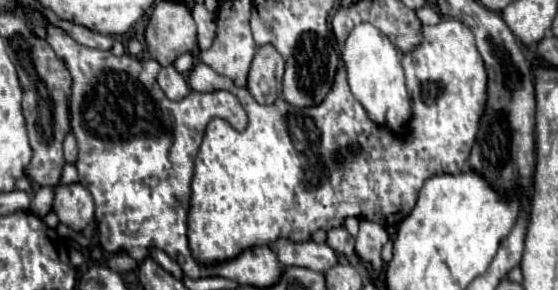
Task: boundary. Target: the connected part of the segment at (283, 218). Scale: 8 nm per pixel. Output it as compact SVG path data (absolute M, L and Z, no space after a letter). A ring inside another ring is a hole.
M442 19L438 25L422 25L422 43L402 55L402 65L406 73L406 89L410 101L414 97L414 103L410 103L412 115L400 135L388 127L376 125L368 117L366 109L350 93L346 67L336 71L332 89L320 105L294 107L288 105L284 97L278 97L272 105L260 105L246 87L236 87L232 79L218 75L208 65L194 65L188 75L192 89L232 91L242 101L250 119L242 133L220 117L214 117L206 127L196 157L188 221L188 241L194 257L198 257L202 265L208 265L236 257L250 245L272 245L280 235L290 241L308 241L314 231L340 227L348 217L380 225L396 225L410 215L428 177L434 173L460 173L466 169L486 101L486 69L474 45L472 31L458 19ZM252 143L256 143L256 149L250 147ZM334 173L340 173L340 181L334 179Z

